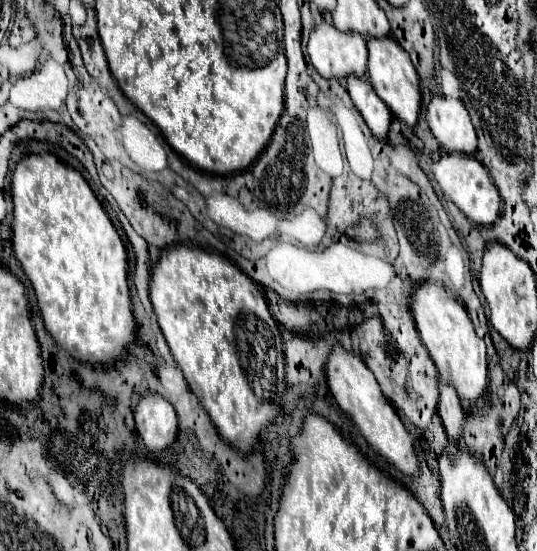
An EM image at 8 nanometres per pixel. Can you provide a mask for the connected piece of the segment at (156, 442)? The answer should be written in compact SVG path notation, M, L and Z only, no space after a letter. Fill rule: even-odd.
M156 393L140 397L134 407L136 431L148 451L168 449L178 433L178 417L174 407Z

